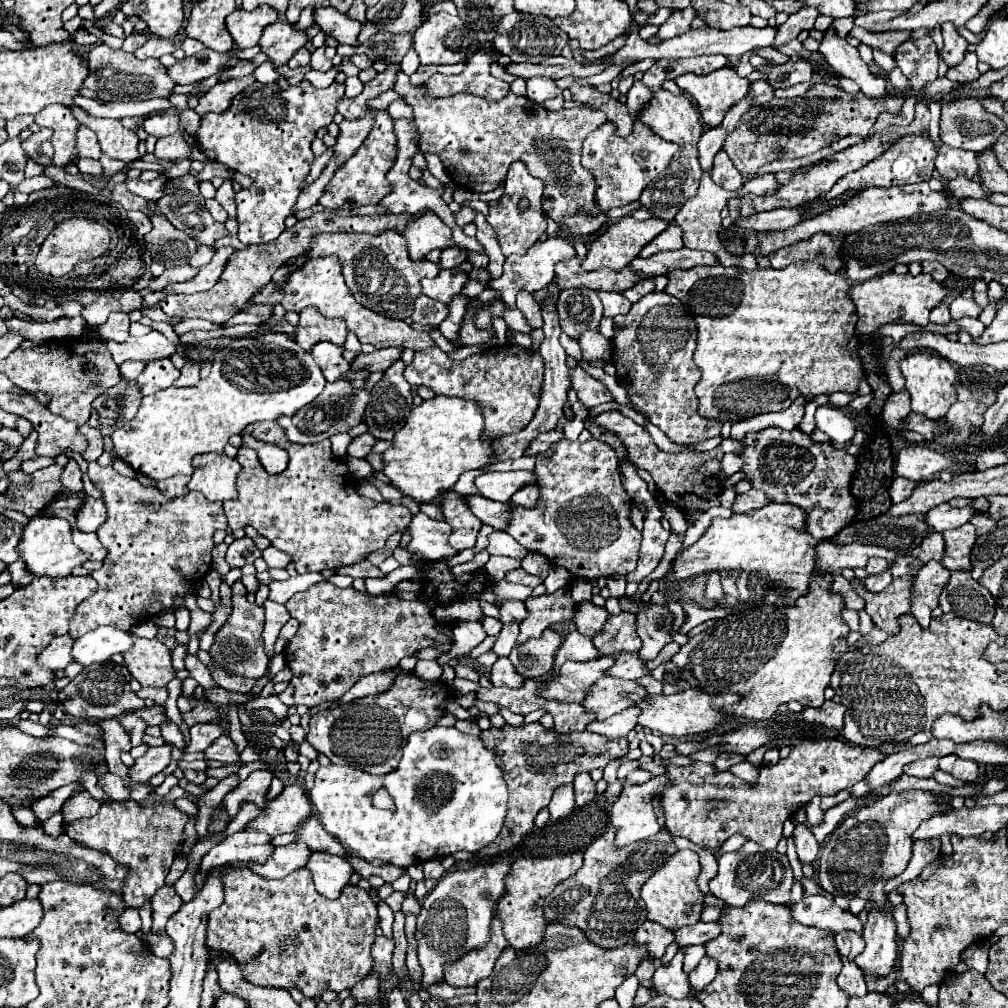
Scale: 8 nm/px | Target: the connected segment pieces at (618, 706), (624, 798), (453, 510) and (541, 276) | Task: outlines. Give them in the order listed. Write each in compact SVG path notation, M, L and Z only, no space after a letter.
M605 676L589 690L583 708L587 712L595 712L597 720L605 720L607 716L613 716L629 706L635 706L629 694L639 694L641 698L645 698L647 690L639 682Z
M657 776L651 778L647 784L623 788L621 796L615 800L611 810L611 824L617 828L615 836L617 846L627 846L631 842L645 840L661 830L653 798L655 796L661 798L667 786L669 778Z
M451 490L445 492L441 496L441 504L443 504L443 516L445 522L453 526L453 534L449 536L449 542L455 550L465 550L465 548L473 548L477 534L481 530L481 522L479 518L475 518L471 514L471 510L467 510L467 502L465 496Z
M553 236L553 238L547 238L543 242L535 242L527 254L523 256L509 256L503 264L503 276L497 278L497 280L491 280L489 286L493 290L499 290L501 296L503 296L503 302L509 306L509 308L515 308L515 296L521 292L521 290L527 290L527 292L535 292L535 290L541 290L545 288L551 280L553 280L553 268L557 262L561 260L569 260L575 256L575 248L569 240L565 238L559 238L559 236Z

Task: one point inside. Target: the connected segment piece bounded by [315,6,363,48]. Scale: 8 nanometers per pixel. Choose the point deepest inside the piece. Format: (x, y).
(334, 23)

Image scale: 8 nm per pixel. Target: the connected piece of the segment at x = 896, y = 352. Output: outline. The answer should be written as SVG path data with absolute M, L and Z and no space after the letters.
M893 348L893 352L889 354L889 358L884 364L887 380L889 380L891 389L894 392L899 392L905 388L905 380L903 379L899 369L899 362L901 358L905 358L905 356L907 356L905 350Z

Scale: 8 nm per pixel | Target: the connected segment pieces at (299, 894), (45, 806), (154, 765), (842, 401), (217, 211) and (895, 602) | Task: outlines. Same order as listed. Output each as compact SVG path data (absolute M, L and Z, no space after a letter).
M243 866L223 870L223 890L223 904L209 914L207 948L227 950L239 962L247 982L285 990L297 986L305 996L319 998L325 990L349 990L371 972L371 946L375 942L379 914L369 894L359 886L345 886L343 894L329 902L329 898L315 890L307 868L299 868L281 880L267 880Z
M75 782L75 784L71 784L71 786L63 786L63 788L59 788L59 790L55 790L53 794L49 794L49 796L41 798L39 802L33 802L31 810L33 810L35 818L37 818L37 822L39 822L39 824L43 824L47 818L51 818L55 812L59 812L59 810L61 810L61 806L65 804L65 800L69 798L69 794L71 794L77 786L79 786L77 782Z
M163 744L161 748L149 748L141 758L137 758L135 766L129 770L129 778L133 782L149 782L149 778L163 772L169 762L171 762L169 744Z
M835 392L829 395L829 404L836 408L843 408L844 406L847 406L849 402L855 398L855 396L855 394Z
M208 199L205 201L205 207L211 216L217 220L216 222L225 223L227 220L227 212L220 206L219 202L215 199Z
M899 556L890 565L891 584L879 594L863 590L863 582L857 578L851 582L859 596L863 596L867 602L865 612L873 618L875 626L889 636L899 634L899 616L911 612L911 586L921 566L923 562L919 562L915 556Z

